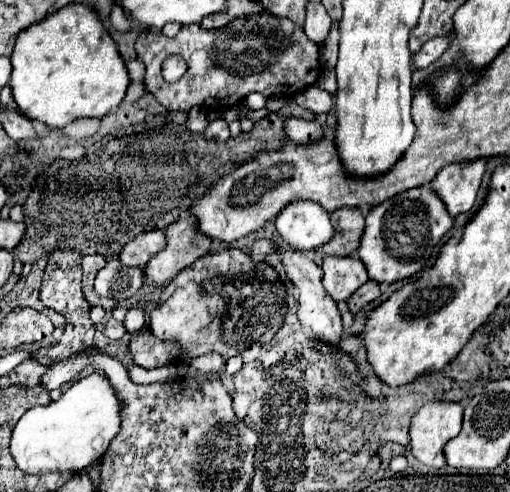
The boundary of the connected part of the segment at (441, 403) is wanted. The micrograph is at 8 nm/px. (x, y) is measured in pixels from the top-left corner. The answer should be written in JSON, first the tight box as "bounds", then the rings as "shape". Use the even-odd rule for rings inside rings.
{"bounds":[410,400,464,468],"shape":[[[434,400],[434,402],[426,402],[418,414],[414,414],[414,420],[410,424],[410,452],[424,462],[426,466],[434,466],[434,468],[442,468],[446,464],[444,458],[444,446],[448,440],[456,438],[460,434],[462,428],[462,414],[464,414],[464,406],[462,402],[446,402],[446,400]]]}

